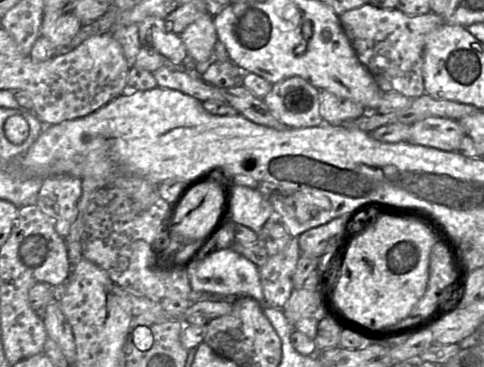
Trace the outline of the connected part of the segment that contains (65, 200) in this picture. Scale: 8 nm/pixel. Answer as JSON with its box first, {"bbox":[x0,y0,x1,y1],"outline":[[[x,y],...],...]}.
{"bbox":[37,175,82,238],"outline":[[[60,175],[43,179],[37,205],[54,225],[56,232],[65,238],[77,216],[77,203],[82,193],[81,179]]]}

